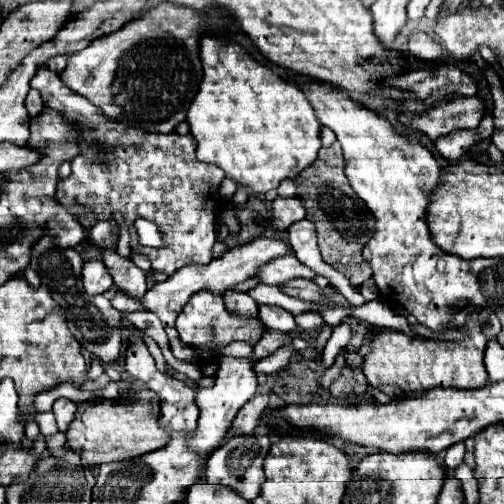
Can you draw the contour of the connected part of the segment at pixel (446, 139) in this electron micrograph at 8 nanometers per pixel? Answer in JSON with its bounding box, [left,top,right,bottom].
[434,131,480,161]

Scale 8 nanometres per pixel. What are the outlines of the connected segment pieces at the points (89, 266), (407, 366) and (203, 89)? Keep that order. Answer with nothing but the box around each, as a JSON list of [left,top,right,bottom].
[[82,259,112,295],[362,313,488,401],[186,35,320,193]]

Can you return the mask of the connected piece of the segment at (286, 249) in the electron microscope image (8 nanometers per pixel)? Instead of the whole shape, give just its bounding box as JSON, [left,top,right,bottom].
[136,237,294,363]

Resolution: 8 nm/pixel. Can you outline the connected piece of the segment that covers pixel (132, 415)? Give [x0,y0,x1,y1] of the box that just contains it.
[66,399,170,467]

